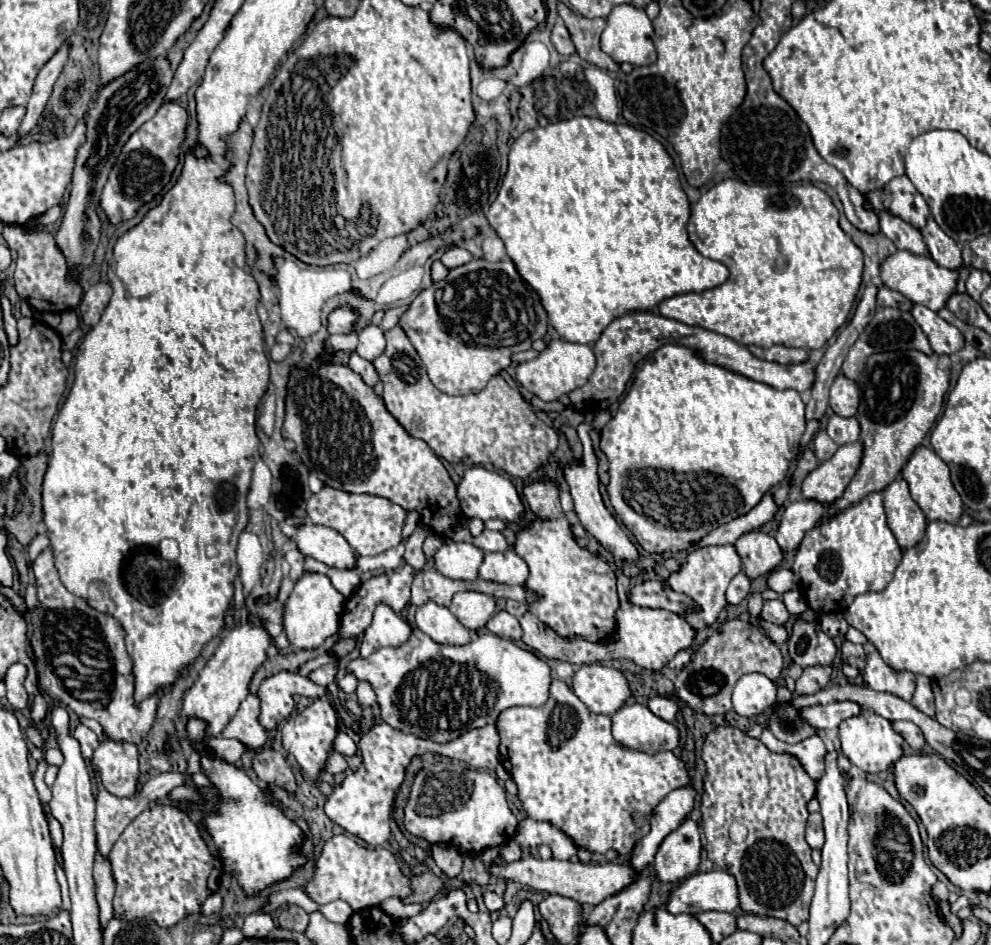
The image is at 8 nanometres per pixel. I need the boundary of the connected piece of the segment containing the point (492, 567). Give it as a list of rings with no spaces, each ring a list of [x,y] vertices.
[[[506,549],[502,553],[486,553],[480,565],[480,577],[506,585],[524,585],[528,579],[528,565],[516,551]]]

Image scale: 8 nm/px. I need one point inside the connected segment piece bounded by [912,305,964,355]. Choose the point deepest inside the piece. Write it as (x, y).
(945, 338)

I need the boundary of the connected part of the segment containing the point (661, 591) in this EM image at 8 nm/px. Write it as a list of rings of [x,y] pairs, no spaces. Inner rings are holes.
[[[644,581],[630,589],[630,603],[650,609],[666,609],[672,613],[686,611],[692,601],[682,593],[668,589],[662,581]]]

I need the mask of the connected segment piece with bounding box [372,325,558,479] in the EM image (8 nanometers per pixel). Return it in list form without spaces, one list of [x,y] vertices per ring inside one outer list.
[[[400,325],[384,331],[384,337],[386,349],[372,361],[372,365],[384,385],[382,401],[386,409],[408,435],[426,441],[428,447],[448,463],[490,463],[510,477],[524,479],[542,467],[556,451],[556,429],[542,423],[520,391],[512,389],[500,375],[492,377],[480,393],[450,397],[432,385],[424,363]]]

